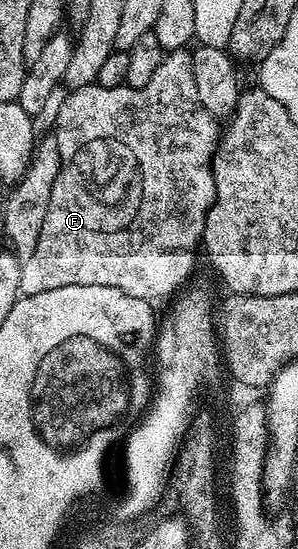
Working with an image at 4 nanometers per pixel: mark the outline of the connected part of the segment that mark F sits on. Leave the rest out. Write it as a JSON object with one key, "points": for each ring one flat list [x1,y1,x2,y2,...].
{"points":[[186,49,172,50,164,57,161,65,157,68,157,72,153,72,153,80,149,80,149,84,145,84,140,90,134,90,126,84,115,88,105,88,98,84,83,86,79,90,71,90,68,98,64,100,63,107,59,110,59,115,55,118,55,127,53,133,57,140,57,148,61,148,61,172,57,172,57,180,53,180,53,192,49,196,49,212,45,212,45,224,41,224,41,236,37,236,37,248,23,262,23,275,21,276,20,291,24,295,36,294,37,292,53,292,56,286,64,286,67,283,72,284,74,288,86,288,90,282,107,282,107,290,121,289,129,296,137,296,144,298,146,302,154,303,155,298,167,298,178,295,188,284,187,277,195,270,195,249,200,249,203,240,203,229,207,223,207,213,211,210,211,205,215,202,215,171,213,163,221,137,221,126,217,119,206,110,204,104,201,104,201,98,197,92,197,81,194,80,194,64,192,55]]}

